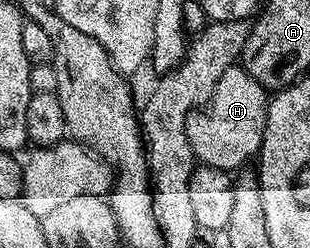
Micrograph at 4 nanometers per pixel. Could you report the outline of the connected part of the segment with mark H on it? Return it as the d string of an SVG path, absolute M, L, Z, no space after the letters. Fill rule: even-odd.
M235 64L227 68L208 106L204 107L203 112L190 114L187 120L187 138L194 159L200 165L230 172L248 167L245 165L249 161L252 163L261 152L269 99L265 87L259 84L259 80L255 80L255 76L246 72L244 65Z

